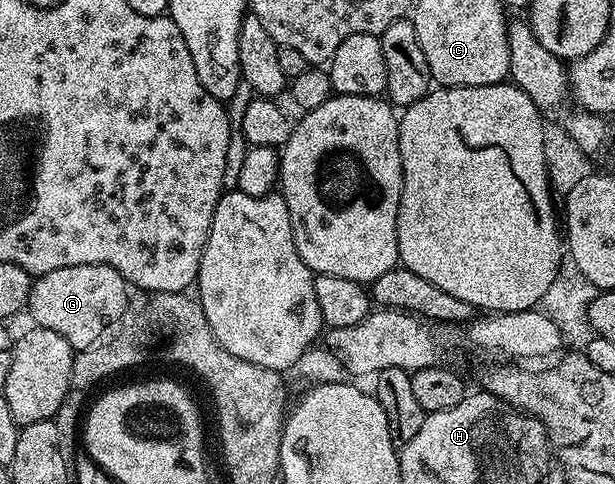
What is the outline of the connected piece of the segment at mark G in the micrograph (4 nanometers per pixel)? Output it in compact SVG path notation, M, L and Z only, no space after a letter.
M108 265L61 267L61 271L38 274L31 282L26 312L40 329L57 331L78 351L94 343L125 311L129 300L129 286L123 276Z

